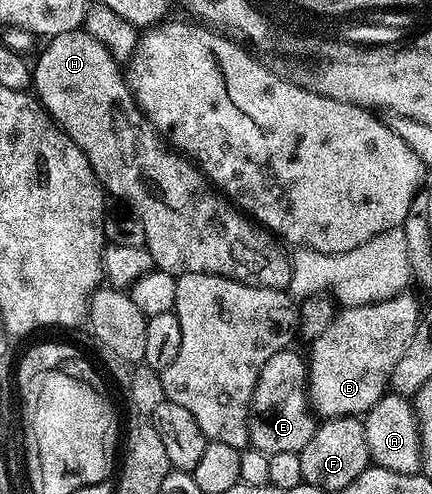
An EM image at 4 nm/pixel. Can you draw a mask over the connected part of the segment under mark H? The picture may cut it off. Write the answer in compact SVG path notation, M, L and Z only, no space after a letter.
M82 28L73 31L65 31L61 35L50 38L46 42L47 45L43 50L38 50L39 58L33 61L33 93L42 101L52 119L69 135L69 139L73 139L73 143L77 143L77 147L81 147L81 151L85 155L85 159L89 159L89 163L93 167L93 171L97 175L100 185L108 194L111 193L119 201L124 201L126 208L134 212L136 217L141 219L141 223L145 223L145 248L149 251L149 255L153 255L155 260L155 268L182 275L185 273L208 273L209 275L217 275L225 279L233 279L237 283L245 283L253 287L269 287L270 289L286 290L289 279L291 278L291 257L288 250L277 240L274 233L263 228L262 225L256 223L252 218L244 215L232 202L228 201L222 193L216 191L211 182L207 180L204 174L200 173L198 168L188 158L180 155L174 148L169 147L168 142L164 140L158 129L147 120L136 104L134 97L131 96L131 89L128 88L124 70L121 68L120 62L114 55L106 49L105 46L97 39L93 39L93 35L89 35Z

